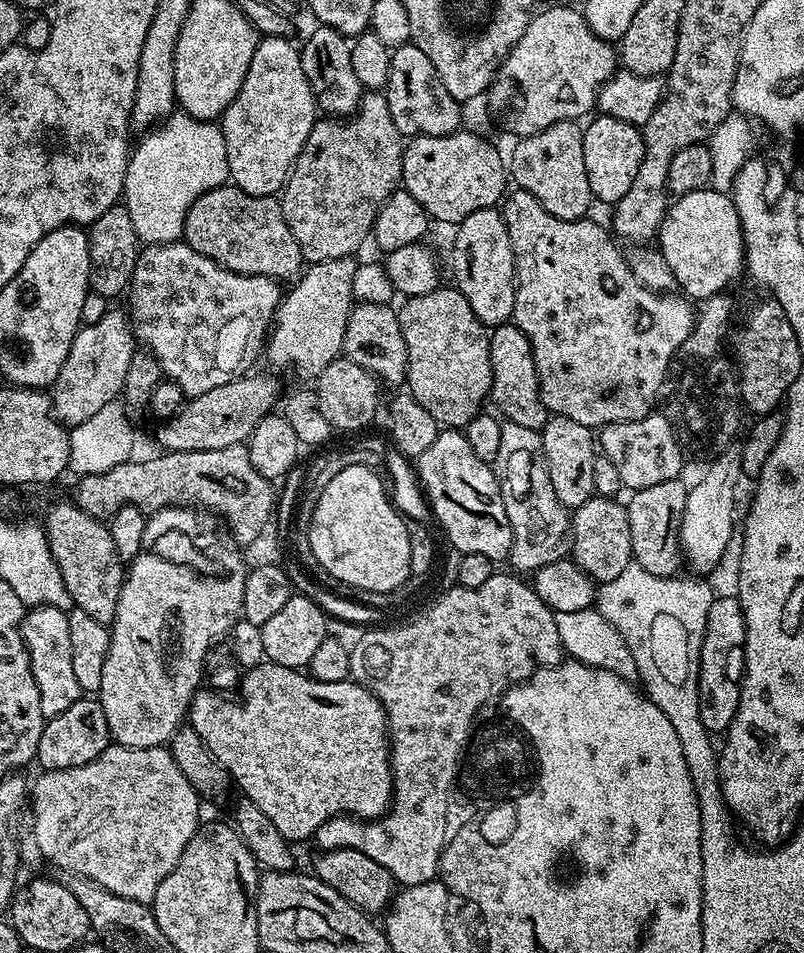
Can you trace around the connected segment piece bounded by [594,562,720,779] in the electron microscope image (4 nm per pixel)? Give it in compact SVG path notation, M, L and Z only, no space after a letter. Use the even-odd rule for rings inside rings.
M630 563L614 582L599 585L596 594L595 610L602 618L610 622L629 647L634 658L636 676L648 699L670 718L670 726L674 726L674 734L678 734L678 742L682 742L682 754L686 758L686 766L690 770L690 778L720 774L718 748L712 745L713 737L702 726L702 718L698 714L698 670L700 669L700 651L702 638L706 634L706 614L710 614L710 606L714 599L714 591L707 584L707 579L680 580L671 576L650 574L643 564Z

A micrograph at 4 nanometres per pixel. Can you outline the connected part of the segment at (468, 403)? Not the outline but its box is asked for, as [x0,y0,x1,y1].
[398,286,492,430]

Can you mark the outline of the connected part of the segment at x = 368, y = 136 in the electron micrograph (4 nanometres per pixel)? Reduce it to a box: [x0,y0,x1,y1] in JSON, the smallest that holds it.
[278,90,405,264]

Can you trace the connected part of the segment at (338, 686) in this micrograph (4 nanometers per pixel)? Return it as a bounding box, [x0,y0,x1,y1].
[187,662,392,842]

